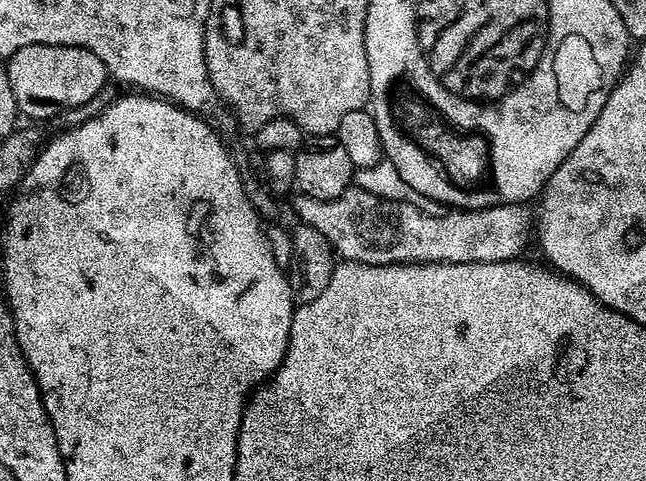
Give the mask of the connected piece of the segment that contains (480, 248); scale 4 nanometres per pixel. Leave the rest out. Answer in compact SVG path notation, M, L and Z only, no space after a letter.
M355 186L333 200L305 195L299 199L296 204L299 223L314 226L314 230L330 242L337 257L359 264L502 262L517 259L534 236L534 212L527 203L448 210L431 216L412 204L385 200L383 196Z

